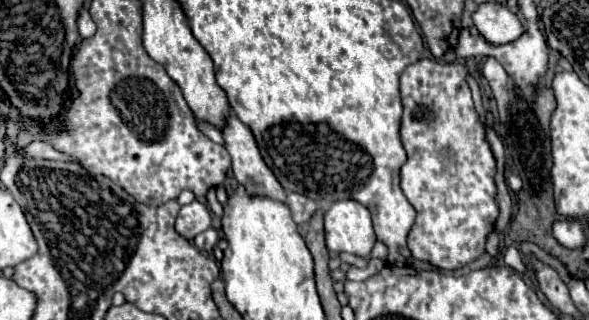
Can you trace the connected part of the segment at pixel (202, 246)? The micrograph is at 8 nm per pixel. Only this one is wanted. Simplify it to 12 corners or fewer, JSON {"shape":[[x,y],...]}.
{"shape":[[210,227],[194,239],[200,251],[212,251],[218,233]]}

